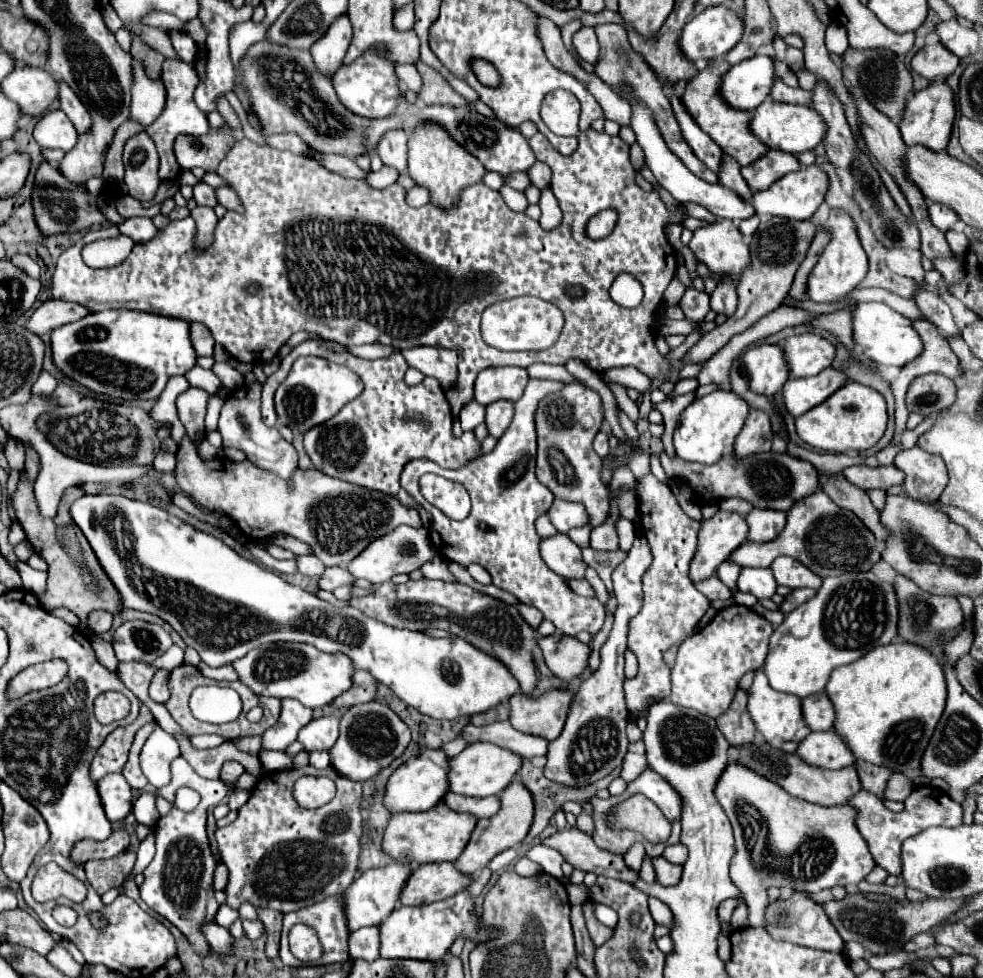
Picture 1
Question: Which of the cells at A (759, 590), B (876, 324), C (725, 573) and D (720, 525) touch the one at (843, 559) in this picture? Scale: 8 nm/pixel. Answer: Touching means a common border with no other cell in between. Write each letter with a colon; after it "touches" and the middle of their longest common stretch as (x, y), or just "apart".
A: touches (755, 567)
B: apart
C: touches (733, 564)
D: touches (735, 548)

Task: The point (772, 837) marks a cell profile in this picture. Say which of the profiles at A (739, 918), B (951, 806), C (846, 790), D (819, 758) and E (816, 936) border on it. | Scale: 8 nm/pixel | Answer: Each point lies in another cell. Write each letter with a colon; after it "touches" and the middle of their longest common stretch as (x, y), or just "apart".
A: touches (747, 912)
B: touches (860, 833)
C: touches (784, 788)
D: apart
E: touches (764, 916)

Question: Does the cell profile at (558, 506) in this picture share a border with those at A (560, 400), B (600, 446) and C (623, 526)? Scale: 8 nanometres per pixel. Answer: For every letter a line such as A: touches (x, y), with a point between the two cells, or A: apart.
A: touches (583, 506)
B: apart
C: apart

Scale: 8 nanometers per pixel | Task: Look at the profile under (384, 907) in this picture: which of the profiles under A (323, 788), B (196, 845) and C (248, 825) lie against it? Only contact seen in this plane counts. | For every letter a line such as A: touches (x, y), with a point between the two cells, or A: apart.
A: apart
B: apart
C: touches (348, 886)

